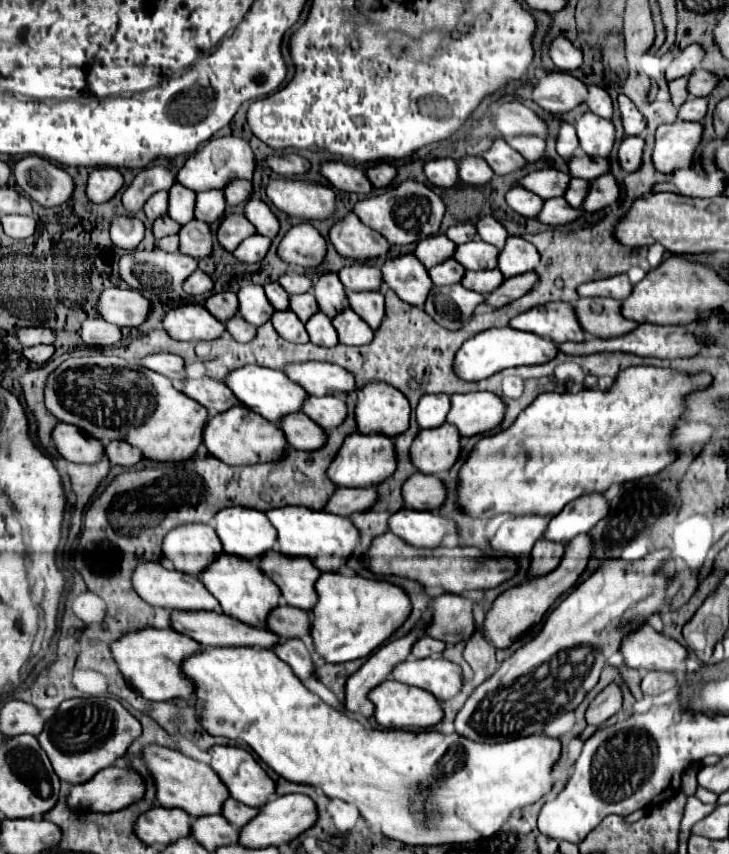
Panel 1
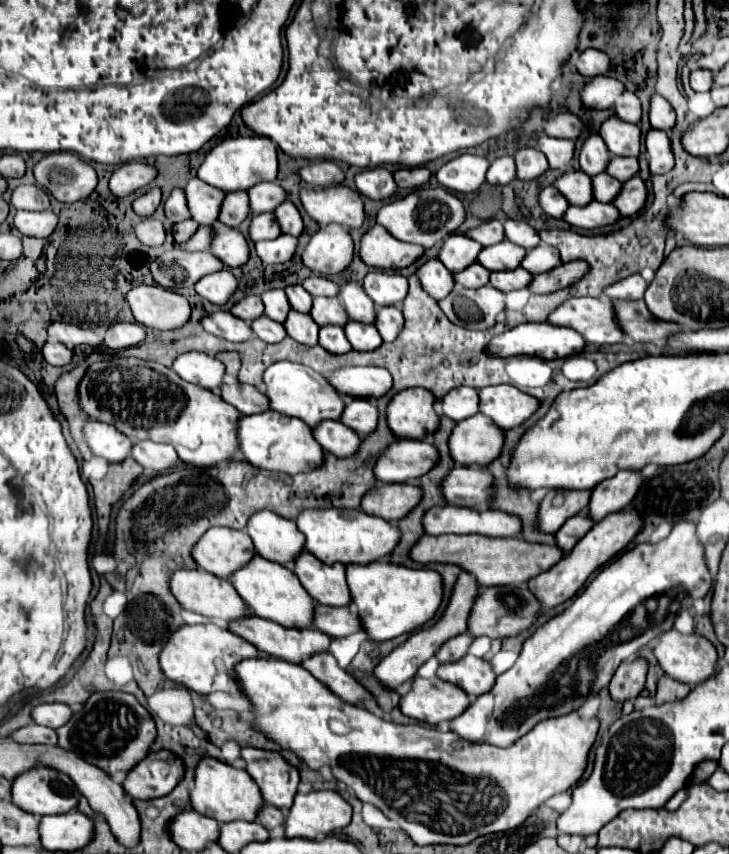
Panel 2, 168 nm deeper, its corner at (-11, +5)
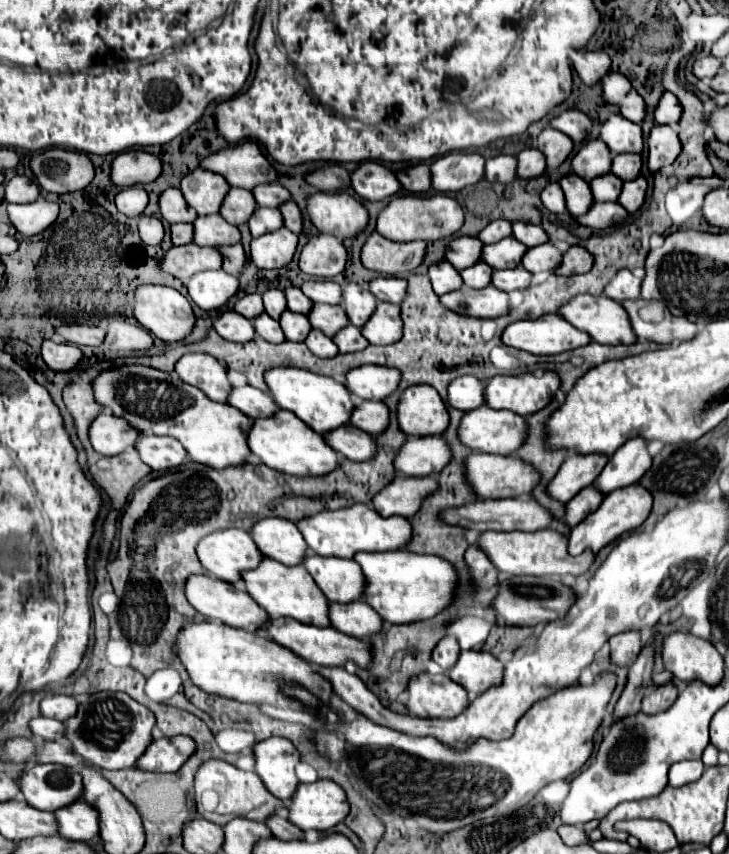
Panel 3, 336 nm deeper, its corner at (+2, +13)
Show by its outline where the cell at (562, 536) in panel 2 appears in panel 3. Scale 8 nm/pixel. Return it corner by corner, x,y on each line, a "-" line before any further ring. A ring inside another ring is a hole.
587,486
585,490
581,490
565,506
565,524
571,528
577,526
583,518
587,518
591,512
597,510
601,500
603,500
603,494
597,494
597,490
593,490
593,486

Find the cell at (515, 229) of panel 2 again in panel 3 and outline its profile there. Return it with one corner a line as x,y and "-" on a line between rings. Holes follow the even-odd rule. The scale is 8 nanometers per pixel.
511,222
511,230
513,230
513,238
523,242
527,248
547,242
545,230
541,226
531,224
531,222

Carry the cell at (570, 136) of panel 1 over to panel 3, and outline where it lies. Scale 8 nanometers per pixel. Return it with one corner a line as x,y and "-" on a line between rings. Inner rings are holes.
601,138
585,142
571,160
573,172
587,182
593,180
595,176
609,172
609,166
611,166
611,152
605,146
605,142
601,142

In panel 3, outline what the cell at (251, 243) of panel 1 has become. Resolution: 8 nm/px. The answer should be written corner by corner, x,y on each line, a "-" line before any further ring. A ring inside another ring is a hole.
279,228
251,240
251,260
255,266
265,270
281,268
293,258
295,248
297,234
287,228

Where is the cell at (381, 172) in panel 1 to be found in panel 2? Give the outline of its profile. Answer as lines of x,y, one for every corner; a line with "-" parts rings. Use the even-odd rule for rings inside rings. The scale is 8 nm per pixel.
400,168
394,172
394,180
404,190
414,190
418,186
430,184
432,172
428,168

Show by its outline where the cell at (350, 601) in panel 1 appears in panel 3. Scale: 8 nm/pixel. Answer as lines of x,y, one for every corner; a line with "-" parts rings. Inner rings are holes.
401,550
389,552
357,552
353,560
361,566
365,576
365,590
361,600
367,602
385,624
405,624
425,620
439,614
453,600
455,570
443,558
409,554

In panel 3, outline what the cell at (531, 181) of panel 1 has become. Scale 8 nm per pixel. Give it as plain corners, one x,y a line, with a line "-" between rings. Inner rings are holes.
569,172
567,176
563,176
559,180
559,186
565,192
567,210
571,214
585,214
585,210
589,210
589,206
593,204
589,184
585,180
581,180
575,172

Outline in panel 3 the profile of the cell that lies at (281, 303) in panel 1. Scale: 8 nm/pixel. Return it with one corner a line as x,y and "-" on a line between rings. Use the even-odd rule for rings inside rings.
295,286
285,288
285,298
287,298
287,308
291,312
307,314
309,306
313,306
313,302
309,302
309,298
305,298
305,294
299,288
295,288

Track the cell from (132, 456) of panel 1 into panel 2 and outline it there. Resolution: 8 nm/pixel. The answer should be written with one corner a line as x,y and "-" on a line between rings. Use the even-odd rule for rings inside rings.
150,440
134,444
132,458
140,466
144,466
146,470
154,470
158,474
164,474
178,464
178,454
172,446
156,444
156,442
150,442

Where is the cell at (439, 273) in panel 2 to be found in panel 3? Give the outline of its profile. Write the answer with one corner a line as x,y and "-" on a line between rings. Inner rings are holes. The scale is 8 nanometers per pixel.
439,260
439,262
431,264
427,270
427,276
431,280
435,294
439,294
439,296
449,290
457,290
457,286
463,284
459,272
447,260

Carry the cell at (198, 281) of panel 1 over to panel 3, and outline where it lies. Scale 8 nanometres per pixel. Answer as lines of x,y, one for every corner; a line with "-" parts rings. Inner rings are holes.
205,270
191,276
187,282
191,300
203,310
221,308
237,292
237,288
237,278
225,270

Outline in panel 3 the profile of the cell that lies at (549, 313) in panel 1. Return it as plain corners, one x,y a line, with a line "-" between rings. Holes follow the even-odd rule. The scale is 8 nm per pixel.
577,294
567,304
559,306
557,314
561,314
575,328
587,332
599,344
635,342
625,308
603,294

